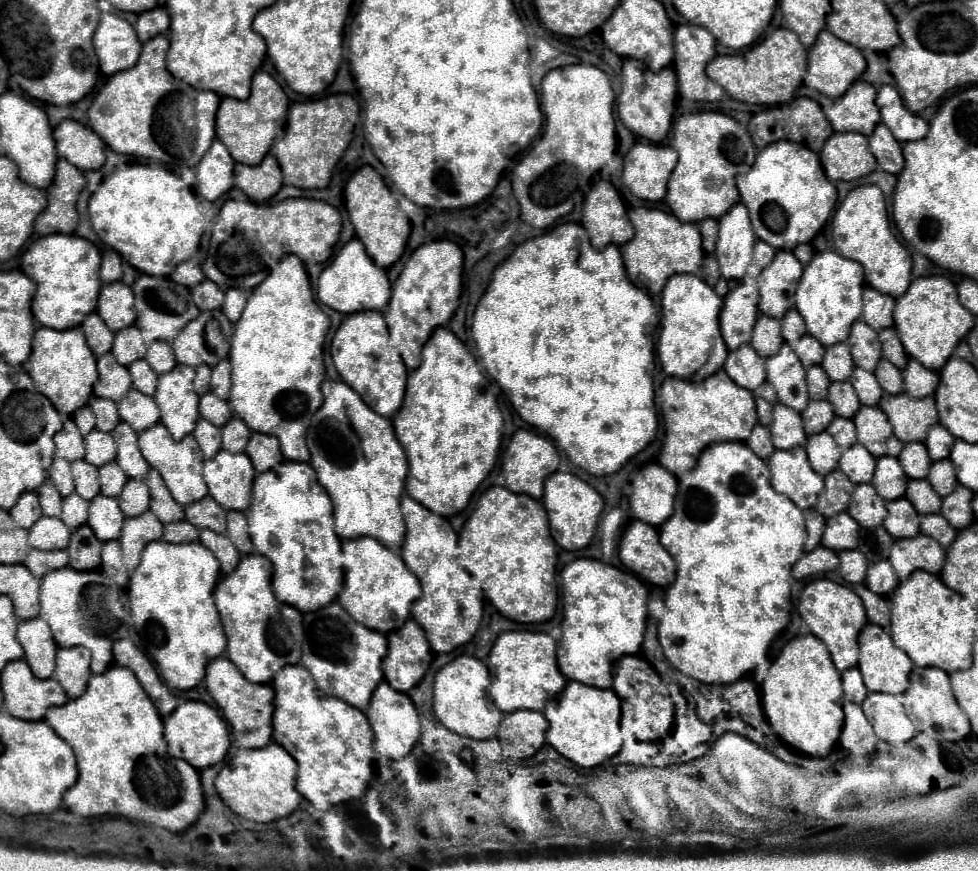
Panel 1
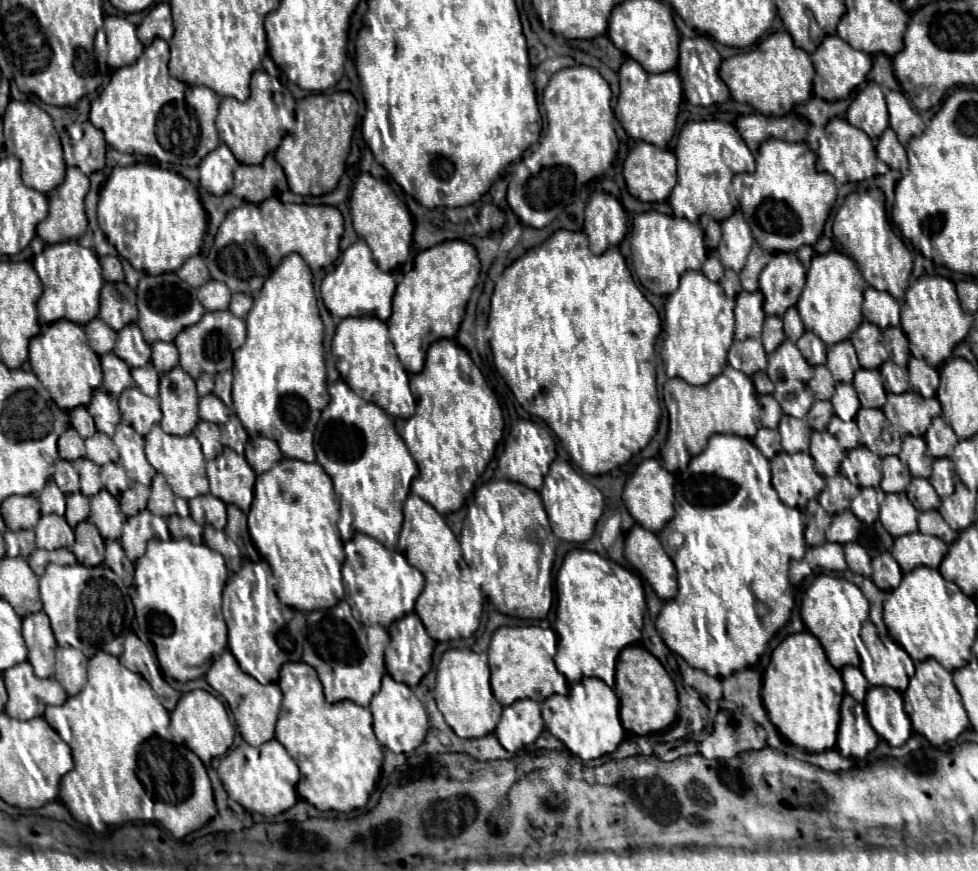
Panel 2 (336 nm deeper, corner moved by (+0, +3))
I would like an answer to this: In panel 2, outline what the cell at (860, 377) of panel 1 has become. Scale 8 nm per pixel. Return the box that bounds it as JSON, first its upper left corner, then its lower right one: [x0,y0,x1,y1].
[853,368,885,408]

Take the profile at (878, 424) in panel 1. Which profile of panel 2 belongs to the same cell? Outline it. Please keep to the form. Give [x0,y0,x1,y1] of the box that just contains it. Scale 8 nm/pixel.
[855,408,901,456]

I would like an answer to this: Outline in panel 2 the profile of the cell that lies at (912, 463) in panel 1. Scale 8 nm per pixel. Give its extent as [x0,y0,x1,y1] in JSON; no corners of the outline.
[899,436,933,478]

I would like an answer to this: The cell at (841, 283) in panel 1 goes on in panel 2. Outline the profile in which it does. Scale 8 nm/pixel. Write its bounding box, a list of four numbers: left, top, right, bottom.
[795,250,865,344]

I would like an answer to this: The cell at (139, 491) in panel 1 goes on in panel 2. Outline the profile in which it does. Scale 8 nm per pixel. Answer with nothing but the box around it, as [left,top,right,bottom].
[119,482,149,516]

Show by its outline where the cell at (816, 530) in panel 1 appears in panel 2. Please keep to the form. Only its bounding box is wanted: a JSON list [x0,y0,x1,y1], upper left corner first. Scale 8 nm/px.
[803,500,831,548]

